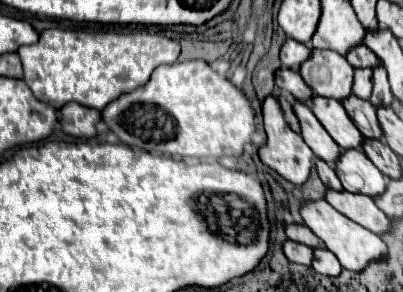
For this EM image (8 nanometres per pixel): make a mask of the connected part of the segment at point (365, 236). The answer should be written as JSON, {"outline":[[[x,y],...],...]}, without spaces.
{"outline":[[[313,200],[313,202],[303,202],[301,208],[299,208],[299,214],[305,222],[305,226],[315,232],[327,250],[331,250],[337,260],[341,262],[343,268],[347,270],[353,270],[353,272],[359,272],[363,270],[371,260],[379,260],[385,256],[387,248],[385,244],[381,242],[381,238],[369,230],[365,230],[363,226],[357,226],[357,222],[349,220],[347,216],[343,216],[341,212],[337,212],[331,204],[327,204],[325,200]]]}

